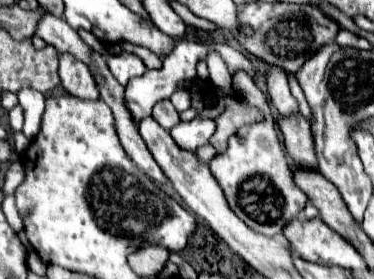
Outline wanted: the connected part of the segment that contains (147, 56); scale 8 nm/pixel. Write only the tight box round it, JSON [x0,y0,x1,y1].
[120,41,162,69]

